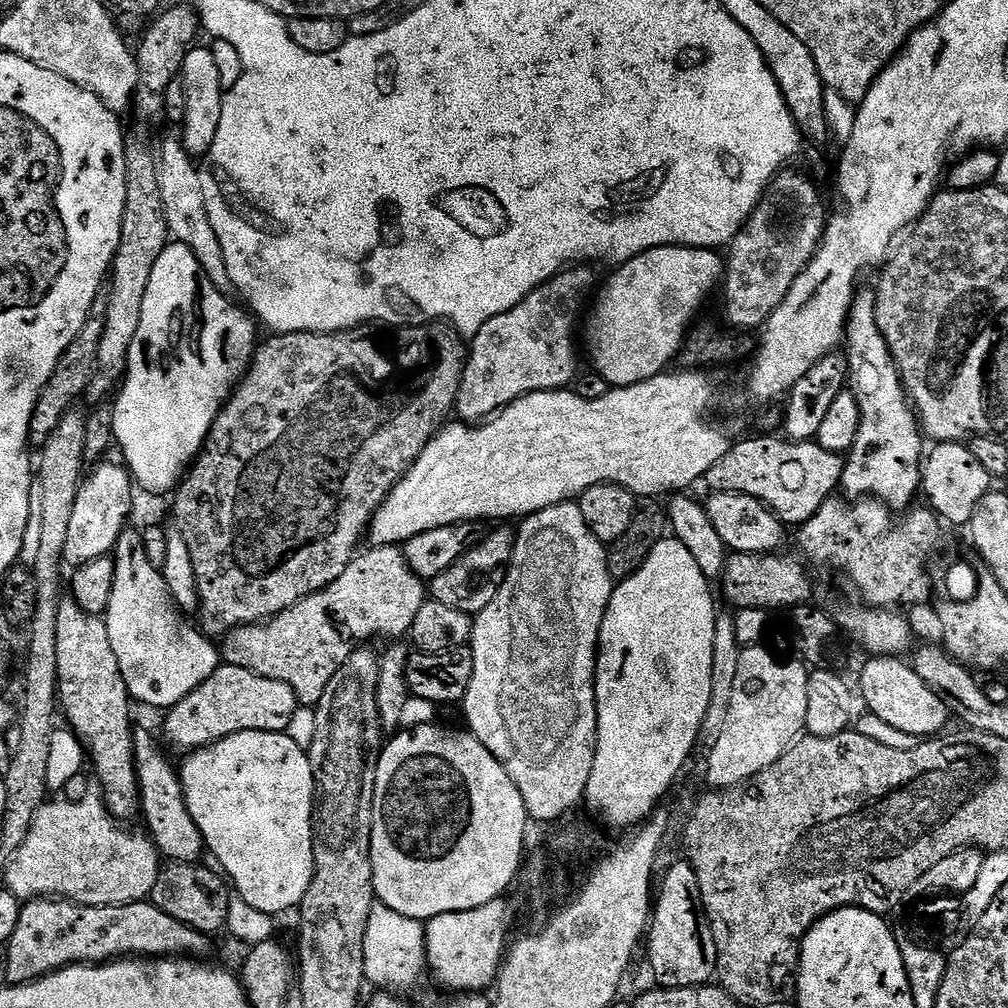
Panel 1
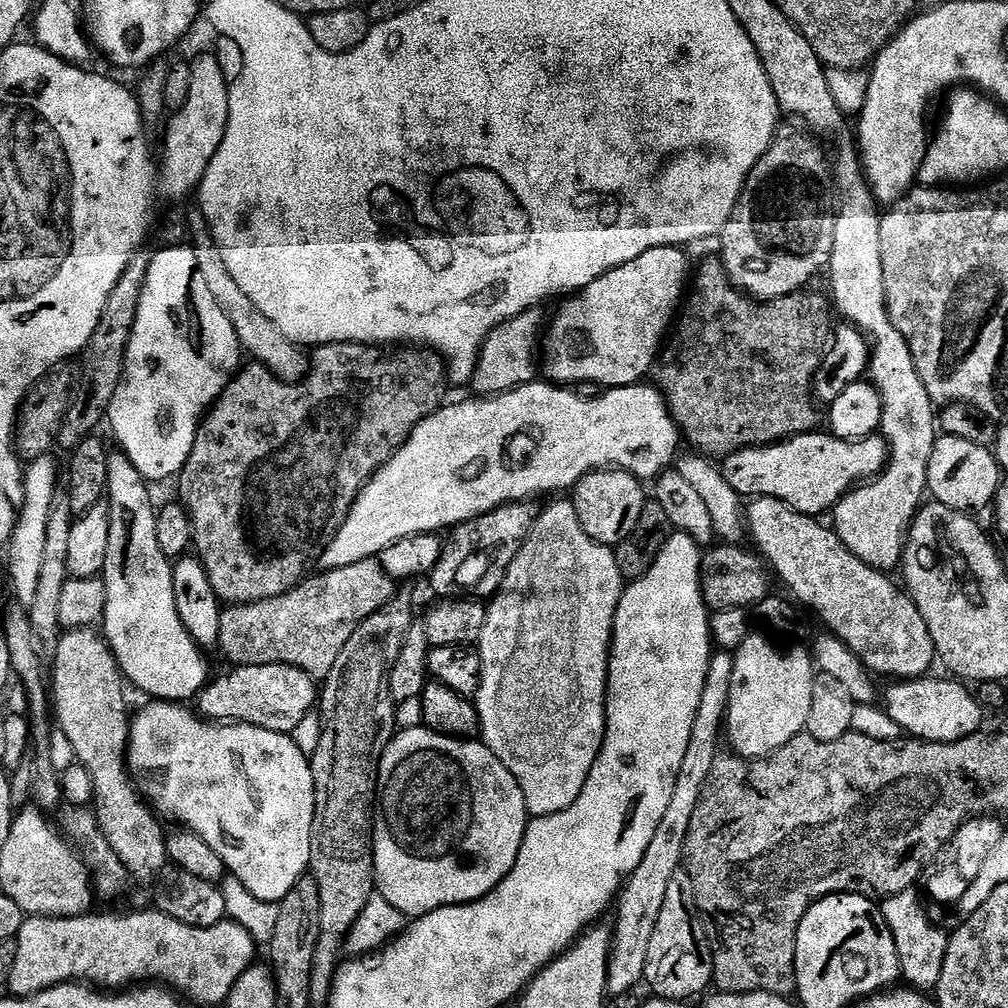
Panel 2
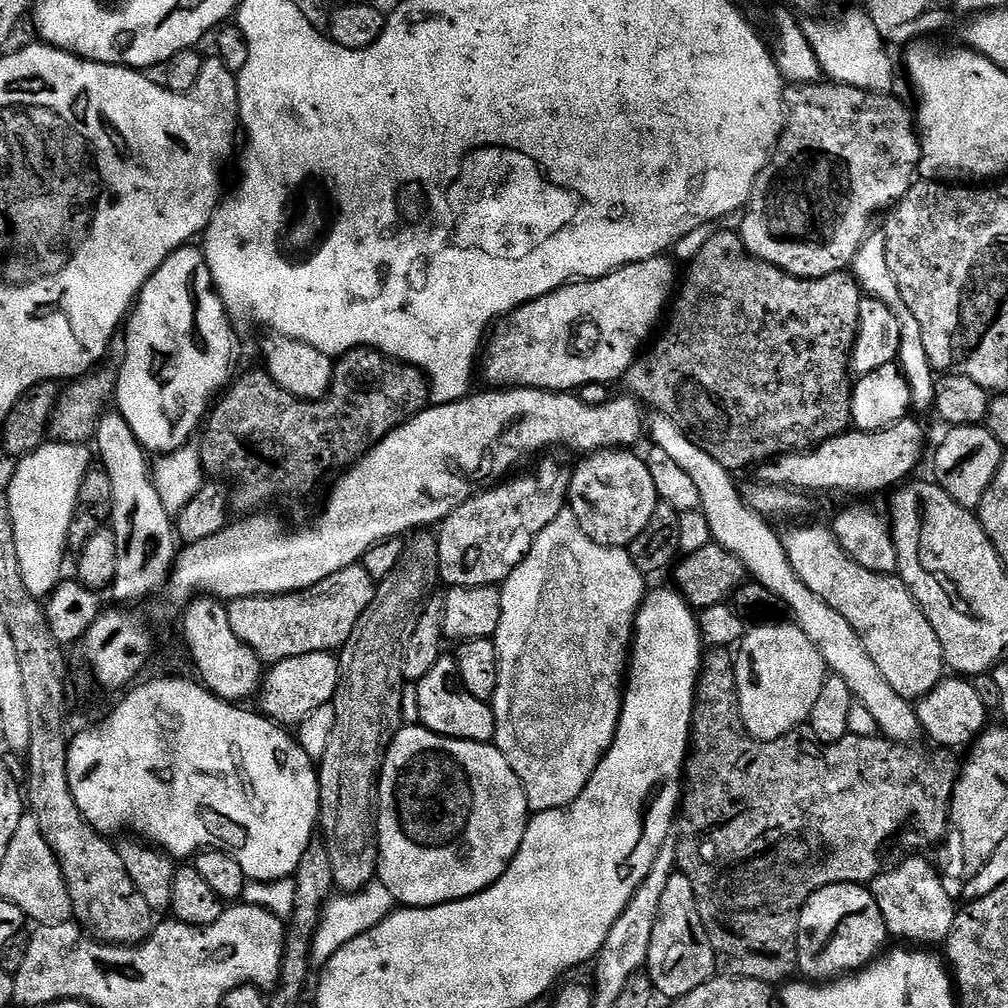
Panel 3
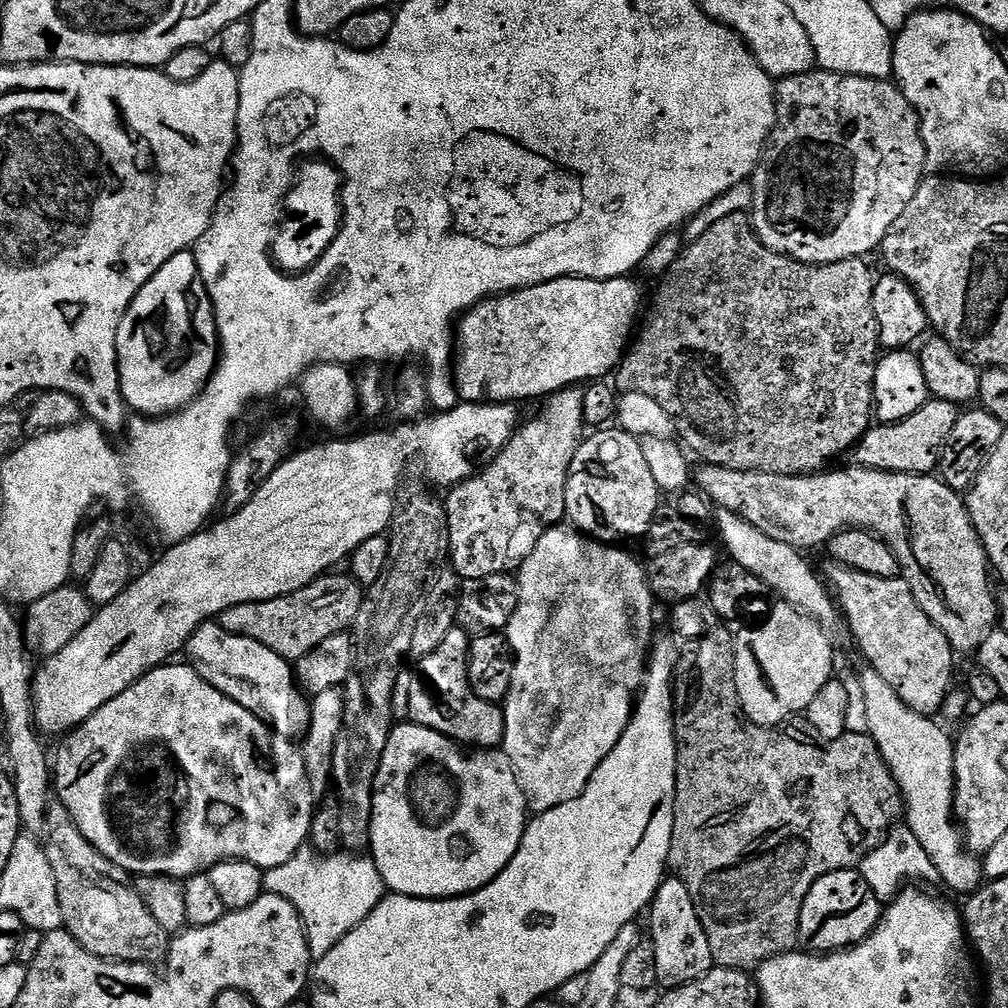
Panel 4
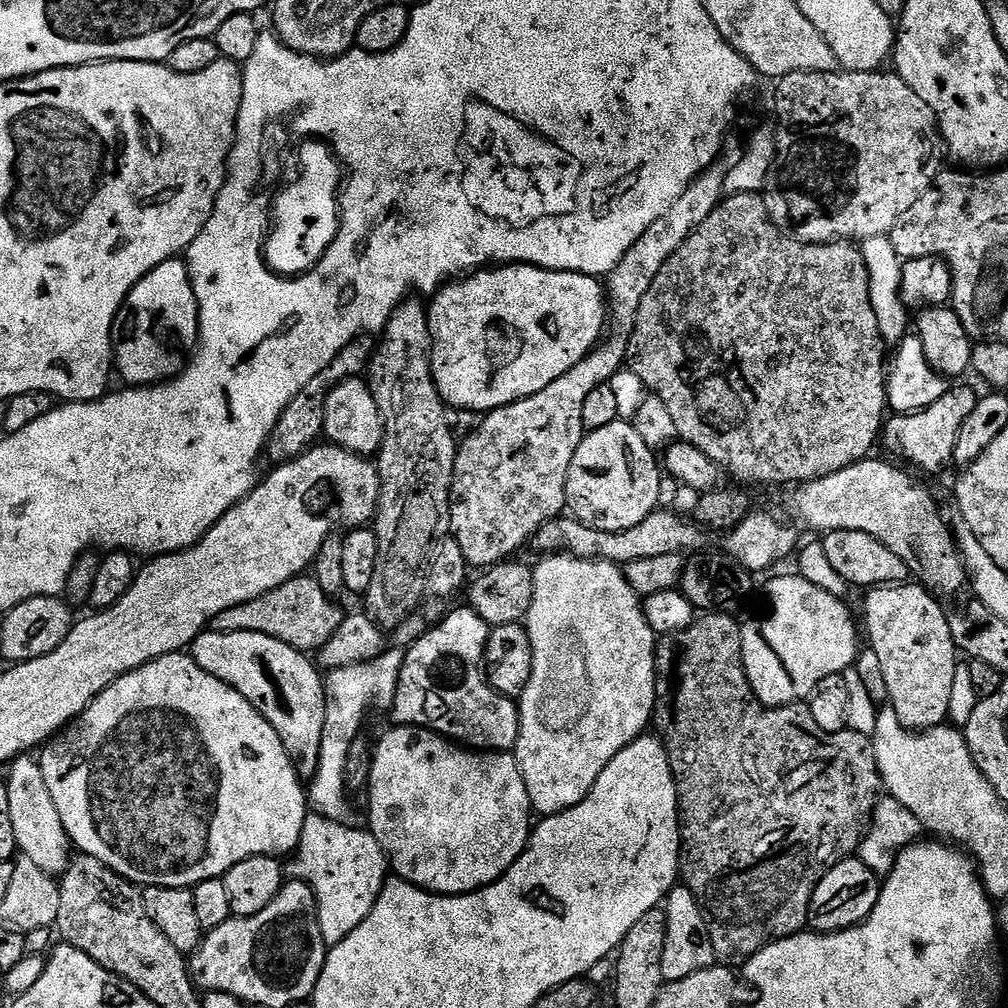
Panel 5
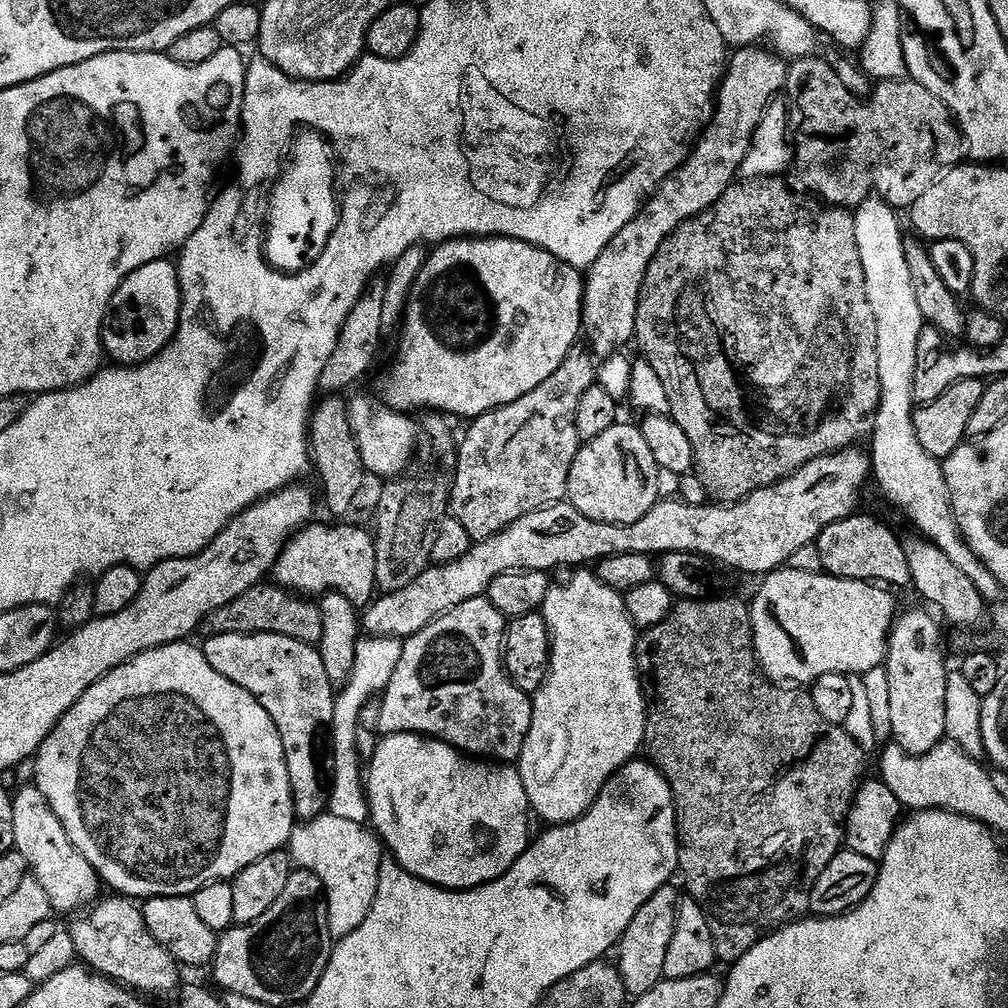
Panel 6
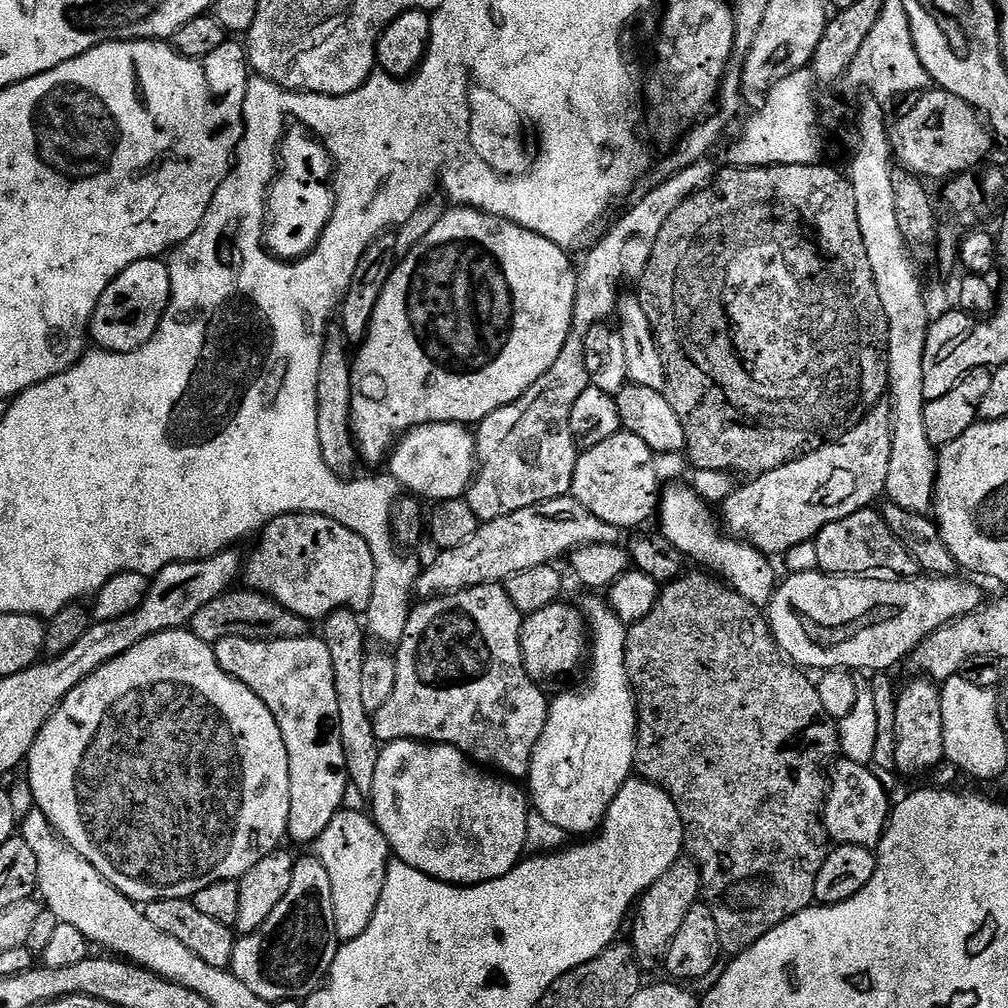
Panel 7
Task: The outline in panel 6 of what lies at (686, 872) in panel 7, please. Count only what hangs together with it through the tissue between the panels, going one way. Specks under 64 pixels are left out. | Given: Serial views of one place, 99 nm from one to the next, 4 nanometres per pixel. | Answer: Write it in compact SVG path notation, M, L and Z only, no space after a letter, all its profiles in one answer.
M672 886L659 888L654 898L650 898L650 902L646 902L642 910L634 914L630 926L626 926L618 945L618 953L620 952L618 969L624 979L625 990L629 997L645 996L664 979L666 953L670 951L670 938L674 938L674 922L681 899L681 893L676 893Z

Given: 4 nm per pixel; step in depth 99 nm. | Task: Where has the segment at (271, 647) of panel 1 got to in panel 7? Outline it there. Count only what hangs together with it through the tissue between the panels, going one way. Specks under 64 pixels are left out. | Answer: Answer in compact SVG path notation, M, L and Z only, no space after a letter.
M226 590L214 602L206 602L198 617L198 624L204 627L203 639L212 642L217 638L241 636L247 640L298 640L309 635L309 621L286 610L272 596L265 592Z

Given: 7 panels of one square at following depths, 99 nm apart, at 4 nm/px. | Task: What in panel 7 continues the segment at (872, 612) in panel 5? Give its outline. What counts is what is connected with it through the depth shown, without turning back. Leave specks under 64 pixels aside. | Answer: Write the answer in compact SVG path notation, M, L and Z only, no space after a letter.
M912 678L896 697L897 773L939 769L944 760L941 689L927 678Z

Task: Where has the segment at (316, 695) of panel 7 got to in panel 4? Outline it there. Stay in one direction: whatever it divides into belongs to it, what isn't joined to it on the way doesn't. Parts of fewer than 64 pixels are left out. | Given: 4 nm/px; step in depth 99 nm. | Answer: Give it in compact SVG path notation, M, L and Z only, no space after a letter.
M209 622L201 624L188 640L186 660L205 682L214 686L214 690L250 710L250 714L267 724L275 735L293 742L308 735L312 717L309 697L296 683L293 665L274 654L270 646L262 646L262 642L254 642L254 638L235 636L220 623Z

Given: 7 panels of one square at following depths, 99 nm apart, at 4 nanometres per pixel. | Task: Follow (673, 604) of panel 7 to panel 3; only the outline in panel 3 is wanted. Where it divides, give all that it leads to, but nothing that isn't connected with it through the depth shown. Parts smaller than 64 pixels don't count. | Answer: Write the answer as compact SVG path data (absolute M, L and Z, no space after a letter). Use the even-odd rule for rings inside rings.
M714 648L703 653L700 662L700 676L696 680L696 701L694 702L694 710L692 711L692 735L690 737L690 751L686 761L686 767L682 777L682 799L678 805L678 831L675 833L676 837L676 867L685 876L690 878L690 886L694 886L694 898L698 902L698 910L702 914L702 922L708 931L708 937L712 943L712 949L716 955L717 969L725 976L736 976L739 980L761 980L767 984L776 986L781 982L787 981L791 972L797 971L798 965L796 963L796 931L798 930L798 918L800 911L803 910L805 902L818 891L820 888L825 888L831 884L863 884L865 886L871 885L872 880L879 876L881 872L885 871L893 862L899 862L913 854L923 853L923 848L928 848L931 844L936 844L944 836L944 831L949 831L950 828L950 809L952 806L952 788L956 784L956 777L958 775L958 760L956 764L955 755L949 754L947 751L937 751L936 757L931 760L924 752L919 752L916 746L909 746L907 744L898 744L895 740L881 739L879 735L870 737L856 737L851 735L843 736L836 744L821 744L819 740L813 738L807 731L797 730L788 732L781 740L755 740L750 733L744 728L744 723L740 717L740 703L738 702L738 694L736 693L736 662L733 653L726 648ZM717 668L721 672L721 676L708 676L712 671ZM724 695L728 699L728 704L723 704L720 700L708 700L704 704L704 699L707 696L720 696Z

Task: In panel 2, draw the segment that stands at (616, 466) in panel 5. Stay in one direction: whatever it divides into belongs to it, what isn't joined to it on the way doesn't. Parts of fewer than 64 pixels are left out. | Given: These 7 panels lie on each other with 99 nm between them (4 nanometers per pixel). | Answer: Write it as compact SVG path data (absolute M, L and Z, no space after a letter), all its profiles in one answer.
M605 468L586 473L570 492L574 510L578 510L578 522L582 522L582 530L600 544L621 544L632 533L634 526L638 526L638 517L642 515L646 503L644 488L645 485L627 470Z

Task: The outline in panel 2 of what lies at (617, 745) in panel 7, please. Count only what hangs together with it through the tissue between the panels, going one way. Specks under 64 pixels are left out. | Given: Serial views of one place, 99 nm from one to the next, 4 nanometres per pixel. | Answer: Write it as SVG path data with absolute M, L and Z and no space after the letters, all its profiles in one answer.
M560 498L557 504L541 511L536 518L532 533L524 539L523 544L515 549L516 557L504 576L504 585L500 593L487 605L488 617L486 626L482 626L482 634L478 641L480 653L480 688L476 691L474 703L480 715L479 735L483 744L501 760L514 774L522 794L526 798L526 810L529 817L558 814L558 810L566 810L566 806L574 806L578 794L582 794L582 786L586 786L586 778L590 778L590 770L594 770L594 762L602 750L602 742L606 734L606 702L608 701L608 655L612 649L612 631L614 630L614 614L618 610L618 602L622 598L626 581L622 570L618 570L616 553L607 544L600 544L590 534L582 530L582 522L578 522L578 510L574 510L571 499Z

